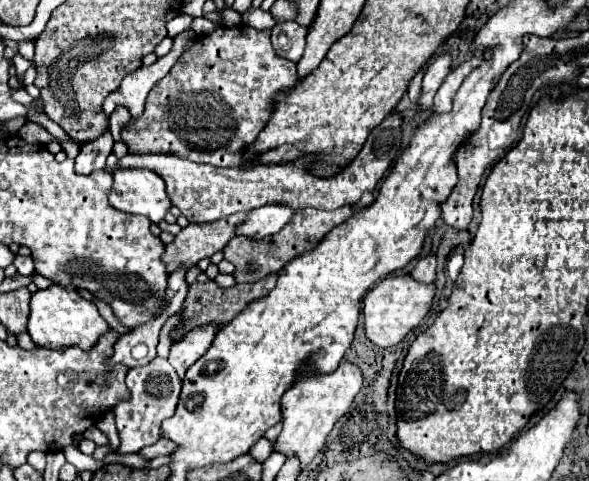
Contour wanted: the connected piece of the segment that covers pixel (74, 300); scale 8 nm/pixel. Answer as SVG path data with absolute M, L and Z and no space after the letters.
M51 284L45 290L37 290L31 296L31 314L27 324L29 336L41 348L49 350L63 350L67 346L79 346L83 350L91 350L95 342L109 330L109 324L101 318L97 306L83 298L77 290L63 288L59 284Z

